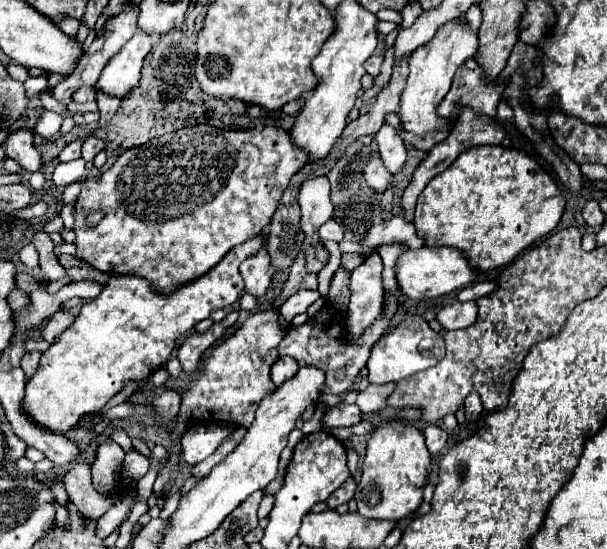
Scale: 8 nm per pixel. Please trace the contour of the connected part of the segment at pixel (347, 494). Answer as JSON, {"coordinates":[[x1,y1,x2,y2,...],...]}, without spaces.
{"coordinates":[[347,479,337,491,333,491,333,495,327,499,327,505,331,509,335,509,341,503,349,503,353,499,353,495,355,495,355,487,357,487,355,479]]}

